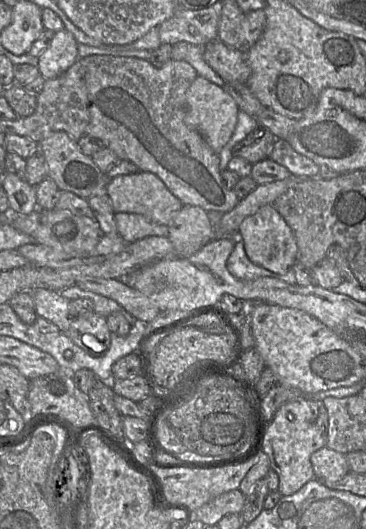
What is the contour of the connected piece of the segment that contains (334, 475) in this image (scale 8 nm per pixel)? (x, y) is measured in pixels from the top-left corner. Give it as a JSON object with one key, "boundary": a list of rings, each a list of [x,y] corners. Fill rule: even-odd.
{"boundary":[[[326,446],[311,455],[315,478],[320,481],[335,482],[350,472],[345,454]]]}

